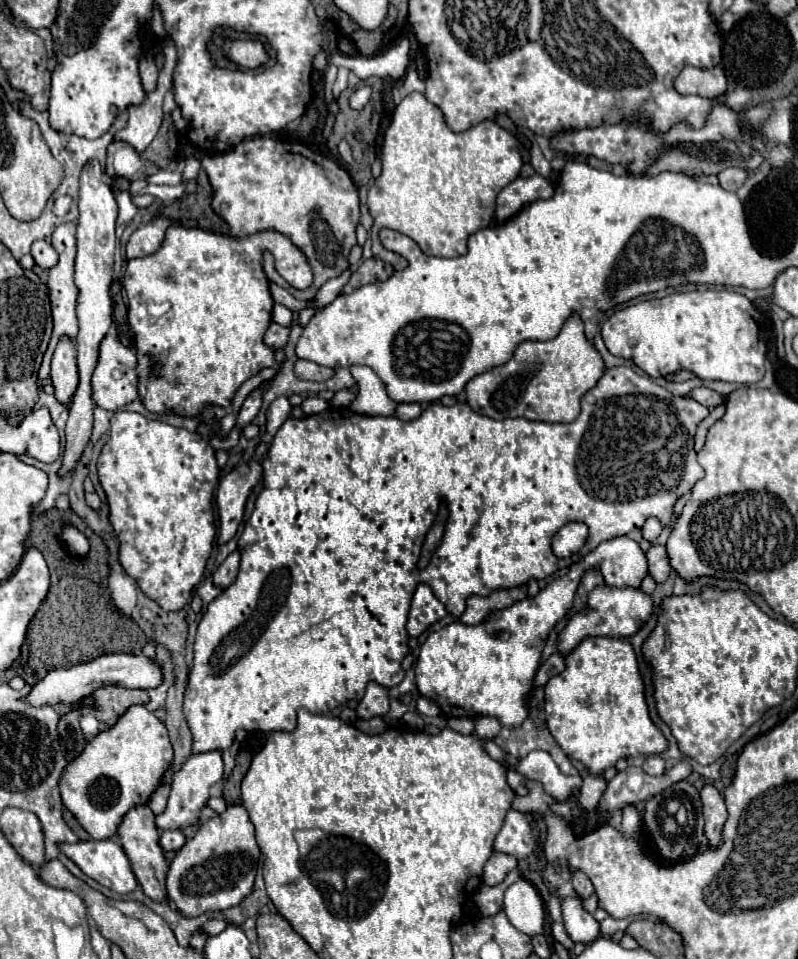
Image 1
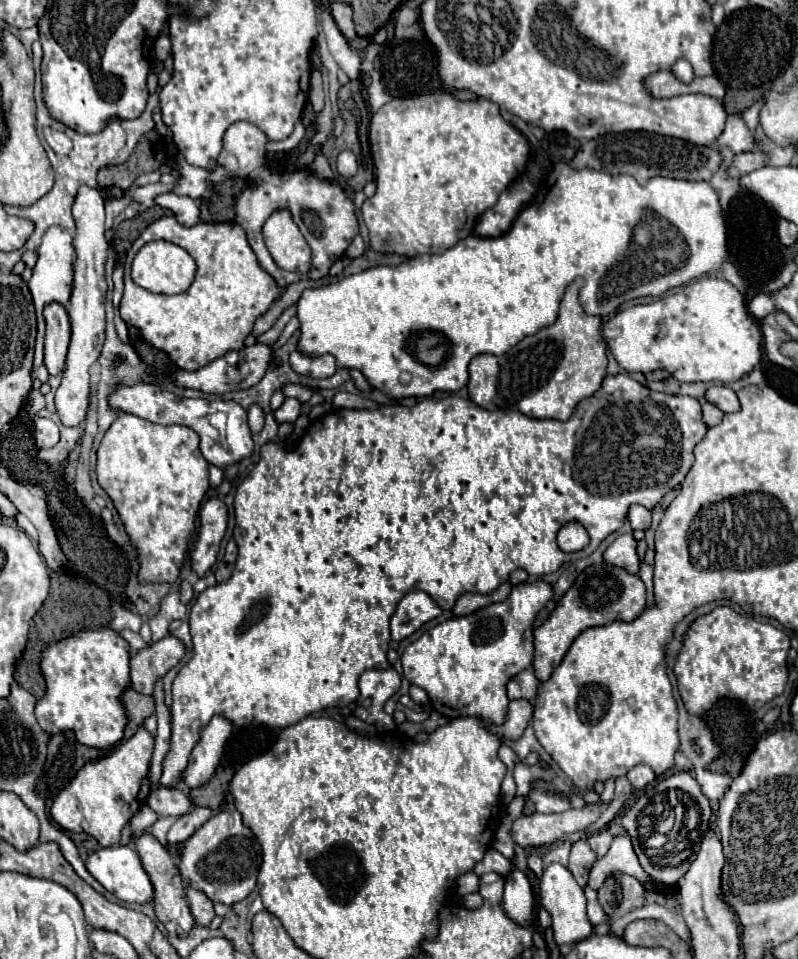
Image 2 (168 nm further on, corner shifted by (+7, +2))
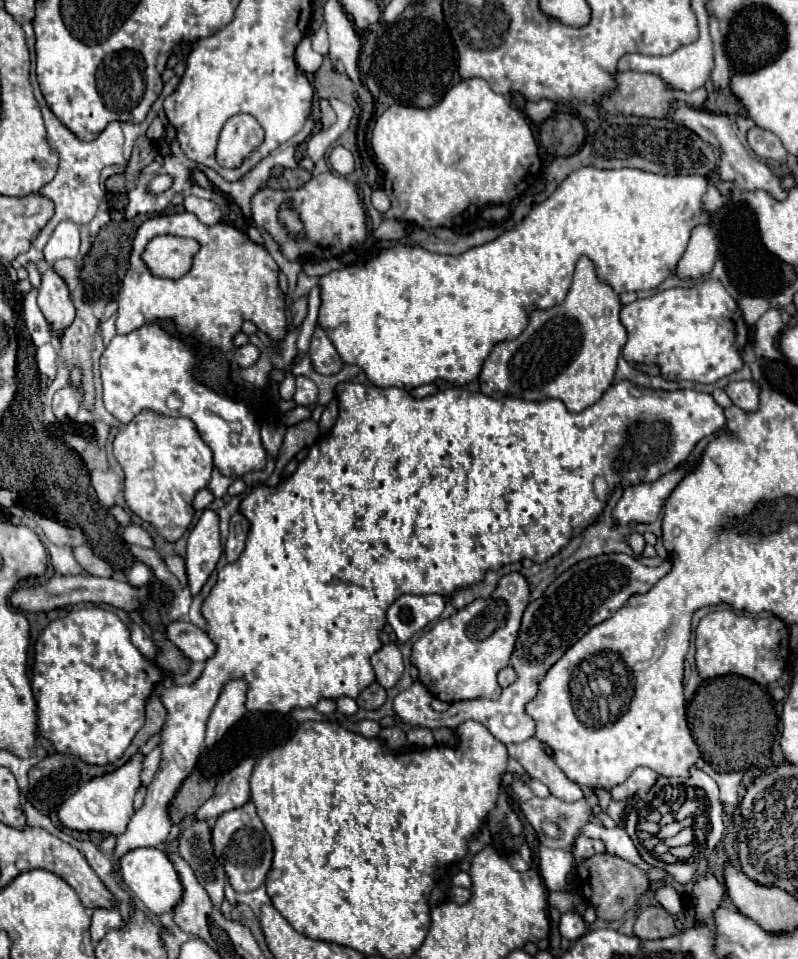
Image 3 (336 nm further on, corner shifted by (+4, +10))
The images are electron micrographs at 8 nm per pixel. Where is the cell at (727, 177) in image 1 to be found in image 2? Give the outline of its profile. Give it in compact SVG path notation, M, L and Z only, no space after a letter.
M759 150L737 154L735 162L729 168L729 176L731 178L739 178L739 176L743 176L747 172L753 172L757 168L763 168L767 164L767 160L769 160L769 156L765 152L759 152Z

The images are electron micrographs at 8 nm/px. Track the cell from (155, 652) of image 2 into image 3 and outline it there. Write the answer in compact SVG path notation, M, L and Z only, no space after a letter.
M172 622L166 628L166 638L190 660L196 662L204 662L208 660L216 646L212 644L212 640L208 638L208 634L196 626L192 626L190 622Z

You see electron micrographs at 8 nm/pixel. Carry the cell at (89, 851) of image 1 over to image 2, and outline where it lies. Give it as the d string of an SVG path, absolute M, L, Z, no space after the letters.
M109 846L99 848L93 854L87 856L87 868L93 874L93 878L103 884L105 890L113 892L117 898L131 902L131 904L149 904L153 902L153 884L141 864L139 854L131 846Z

